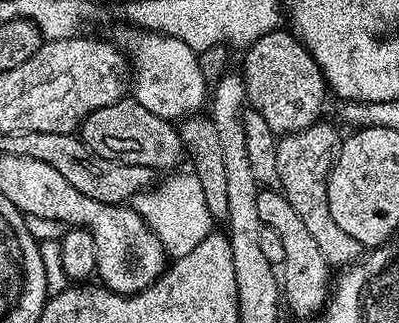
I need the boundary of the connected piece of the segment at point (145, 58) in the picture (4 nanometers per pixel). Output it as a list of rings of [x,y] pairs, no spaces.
[[[123,27],[113,36],[114,44],[124,54],[133,58],[133,68],[129,73],[129,81],[135,84],[134,100],[141,103],[153,115],[161,115],[161,119],[175,123],[180,119],[195,115],[204,108],[209,97],[209,84],[198,66],[199,54],[189,47],[189,43],[181,43],[181,39],[166,37],[163,33],[150,33],[147,29]]]

